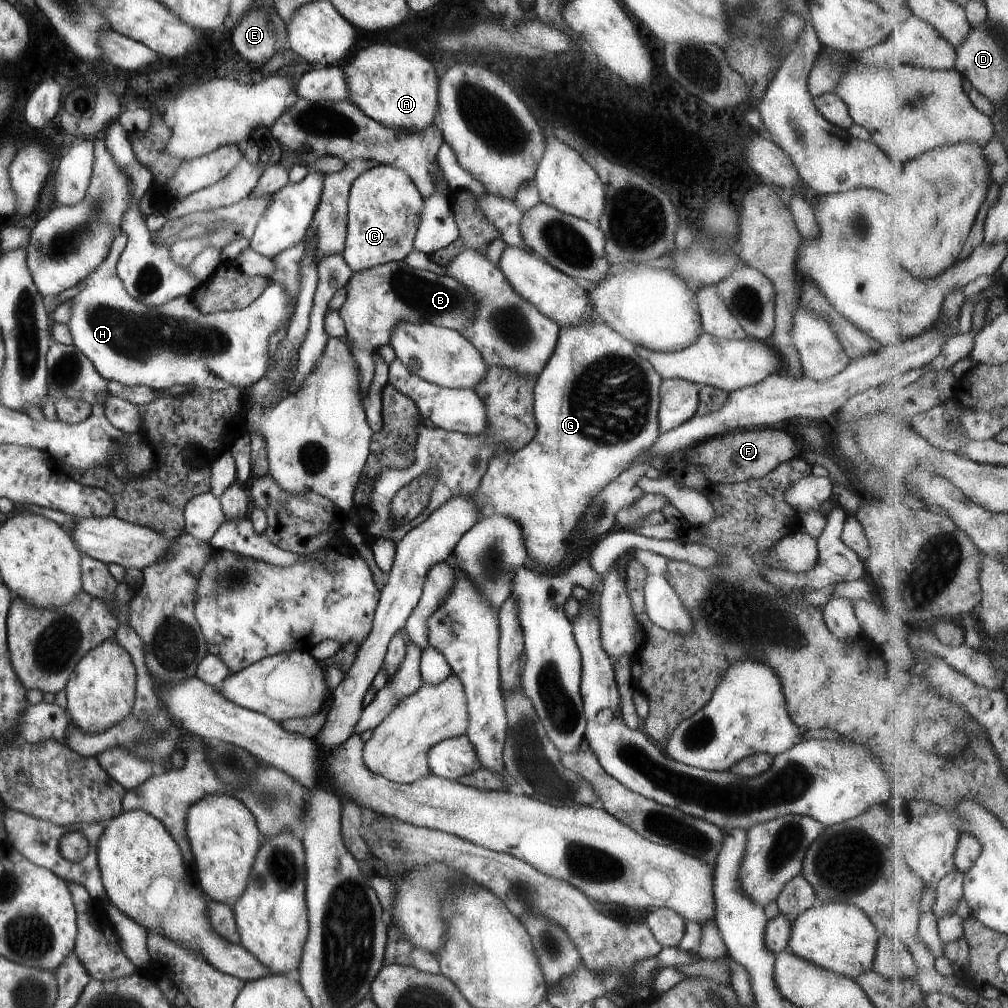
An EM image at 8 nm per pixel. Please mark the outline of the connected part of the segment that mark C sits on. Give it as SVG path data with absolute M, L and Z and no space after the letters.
M377 165L358 174L357 178L353 179L348 192L346 235L341 254L352 272L389 261L403 261L404 256L412 250L412 240L420 221L423 203L424 198L419 194L417 187L402 170L389 165Z

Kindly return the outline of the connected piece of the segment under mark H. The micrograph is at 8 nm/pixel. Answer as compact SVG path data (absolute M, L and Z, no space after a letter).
M125 232L118 233L105 258L74 285L81 287L79 292L64 302L70 306L66 325L72 344L93 363L101 378L116 380L127 386L149 386L157 391L173 384L197 385L220 391L229 385L243 389L266 374L268 336L278 326L288 324L294 309L286 290L279 283L269 282L253 302L234 311L202 313L188 295L179 295L159 306L148 307L129 296L115 270L127 241Z

